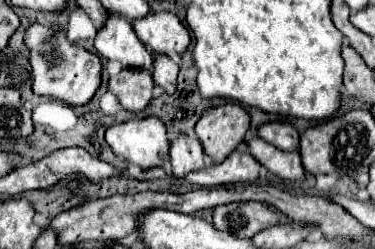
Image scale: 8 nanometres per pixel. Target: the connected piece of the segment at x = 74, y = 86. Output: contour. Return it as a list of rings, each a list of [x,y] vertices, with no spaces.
[[[32,24],[26,30],[26,46],[30,48],[30,64],[32,64],[32,74],[34,74],[34,82],[32,82],[34,94],[52,96],[52,98],[62,100],[70,106],[86,106],[94,98],[94,94],[102,82],[102,62],[96,54],[70,44],[66,34],[60,28],[50,26],[50,24]]]

